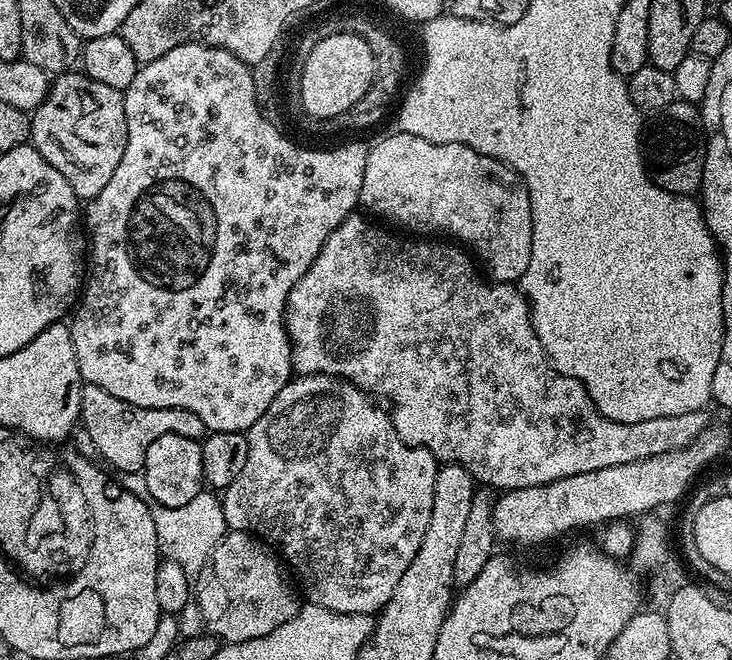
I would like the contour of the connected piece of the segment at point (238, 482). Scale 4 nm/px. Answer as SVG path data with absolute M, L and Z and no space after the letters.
M301 376L289 380L284 389L276 395L274 402L270 402L270 406L266 410L266 414L262 414L262 418L258 418L258 422L254 422L254 426L248 429L246 435L248 438L248 449L246 450L246 466L242 466L242 474L238 474L238 478L234 478L234 482L230 482L228 488L223 489L222 503L224 507L225 522L227 527L234 532L247 532L260 540L267 542L283 559L286 561L287 567L296 571L295 579L298 581L299 587L302 589L303 595L306 597L307 603L317 604L331 612L341 612L342 614L369 614L379 613L385 602L390 598L390 594L394 594L394 590L398 586L398 581L402 579L402 574L406 574L406 566L410 566L410 562L414 562L414 554L418 554L418 546L422 546L422 534L426 534L426 526L430 526L430 510L434 510L434 482L436 481L436 469L438 461L434 454L430 454L430 450L425 448L411 448L406 442L402 442L402 438L398 438L398 430L394 430L394 422L391 415L387 411L384 412L379 408L381 405L377 403L373 397L367 392L363 392L361 388L355 388L352 383L338 376Z

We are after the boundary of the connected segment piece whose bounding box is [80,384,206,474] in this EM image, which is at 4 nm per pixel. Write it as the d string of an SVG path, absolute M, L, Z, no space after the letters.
M84 384L80 389L80 420L98 446L99 459L109 469L117 468L120 474L139 473L150 442L162 438L162 434L182 434L182 438L198 441L203 441L206 435L202 418L190 410L130 406L130 402L122 402L122 398L114 398L114 394L106 394L106 390L93 384Z

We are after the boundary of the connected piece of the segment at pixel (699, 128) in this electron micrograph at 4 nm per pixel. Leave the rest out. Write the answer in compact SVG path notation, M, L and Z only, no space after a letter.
M677 98L666 110L655 113L642 132L644 162L659 188L679 196L692 196L704 183L704 163L708 153L708 137L704 131L701 109L687 100Z

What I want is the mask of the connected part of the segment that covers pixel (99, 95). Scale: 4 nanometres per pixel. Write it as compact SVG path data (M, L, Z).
M83 71L61 72L51 81L48 97L31 113L31 118L31 147L66 178L77 198L91 202L110 182L126 150L124 93L114 90L114 86L94 82Z

